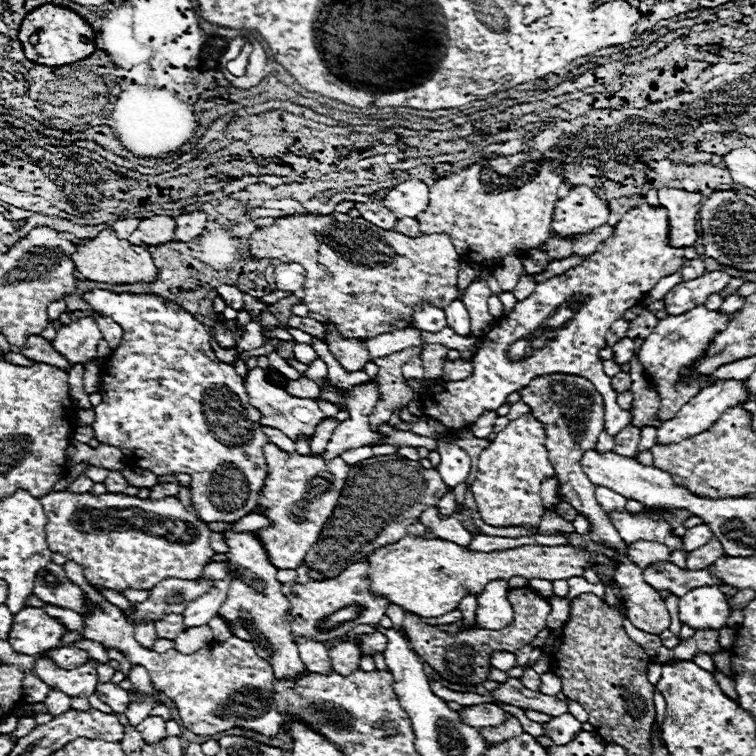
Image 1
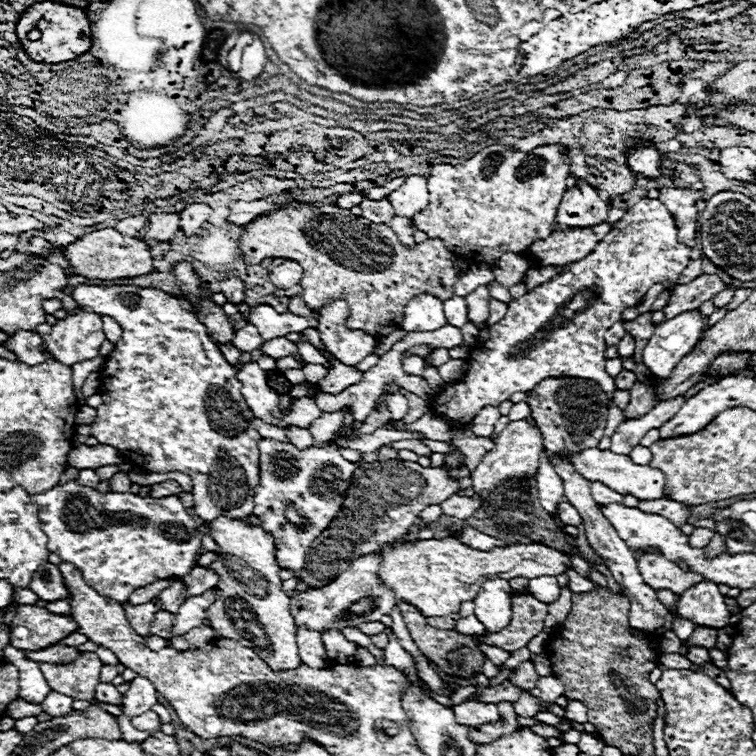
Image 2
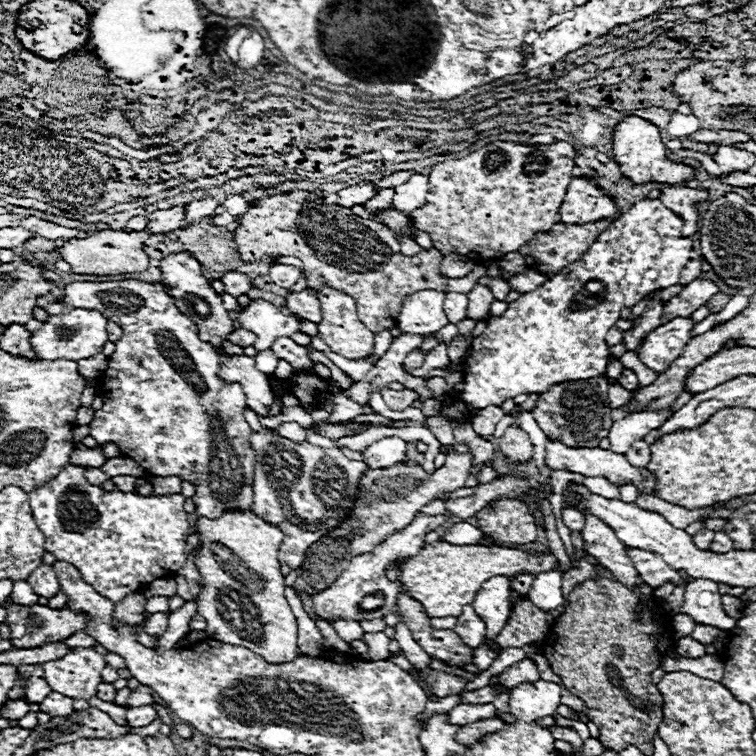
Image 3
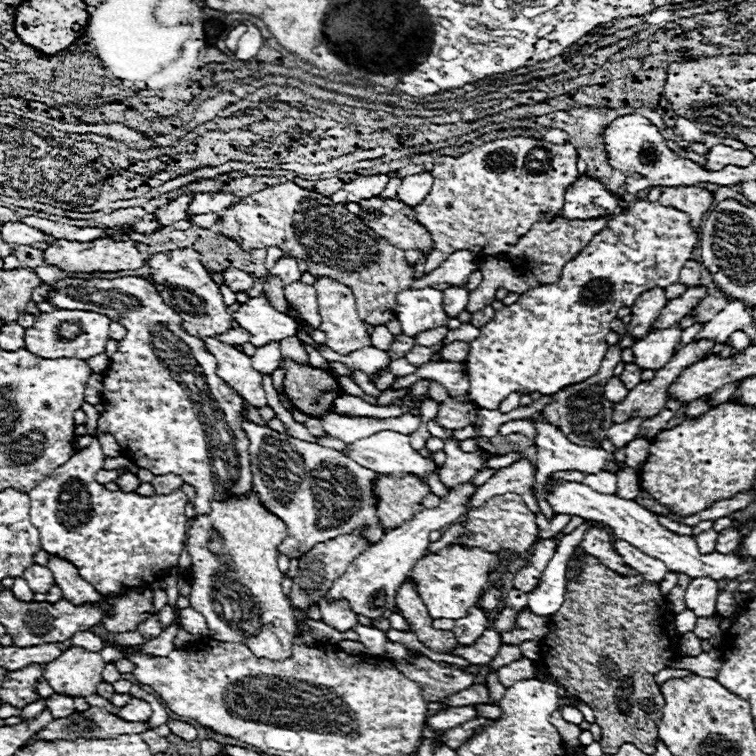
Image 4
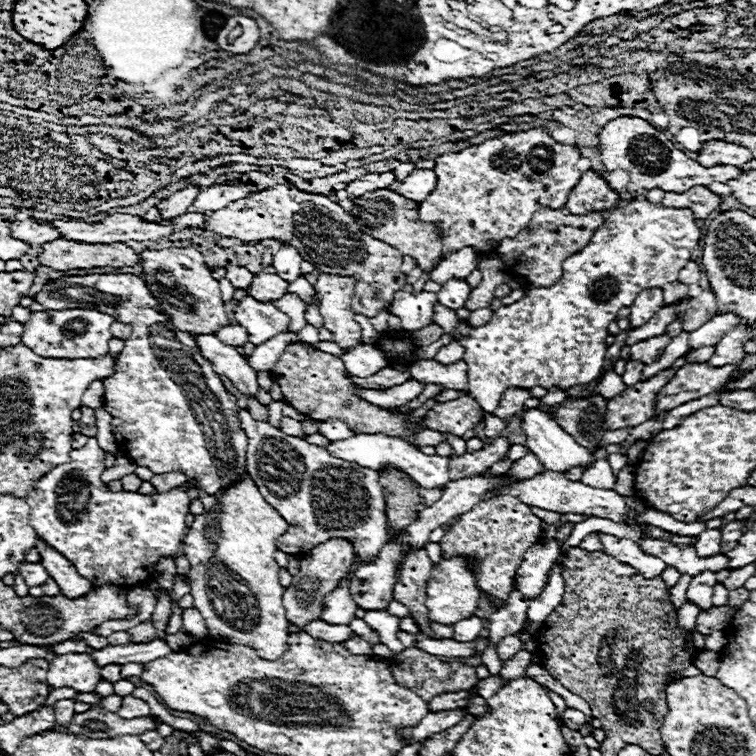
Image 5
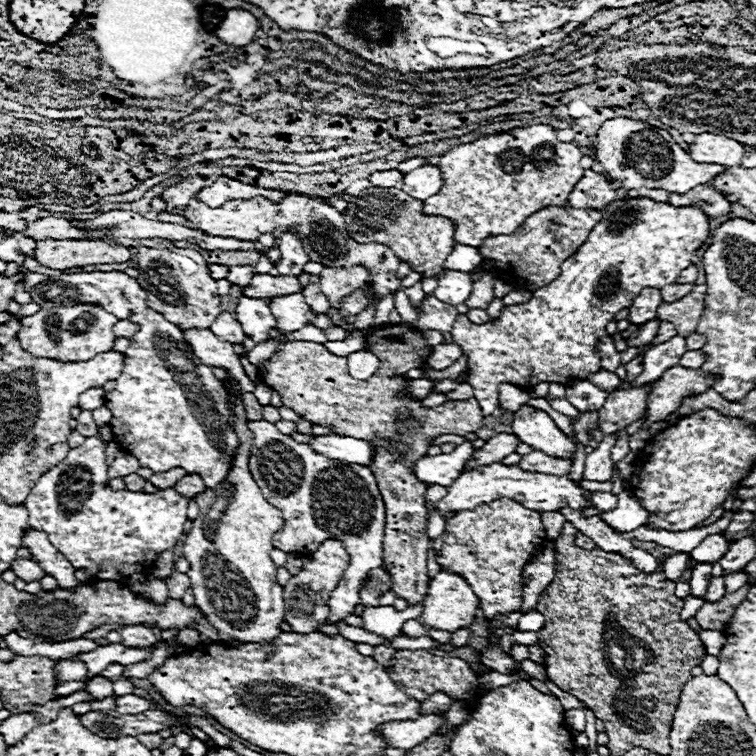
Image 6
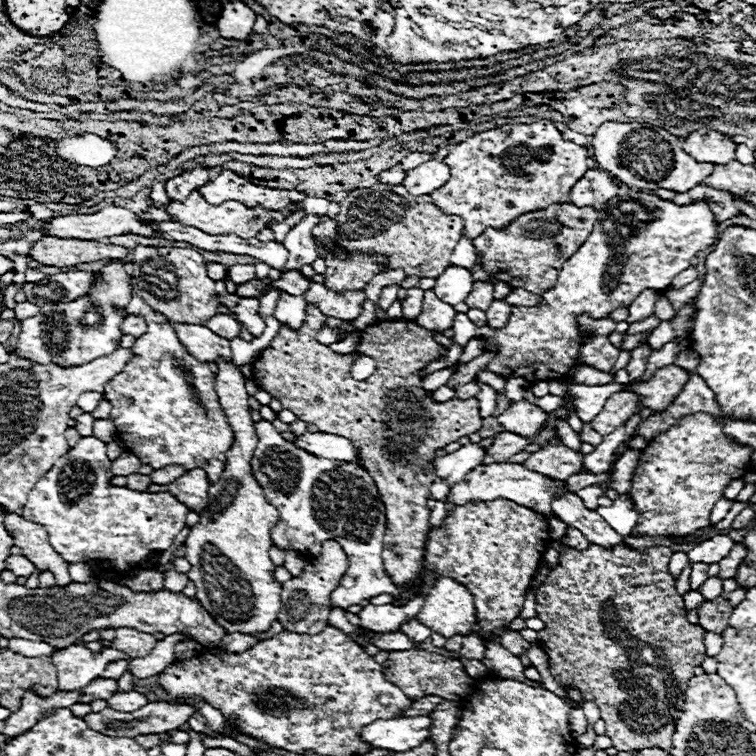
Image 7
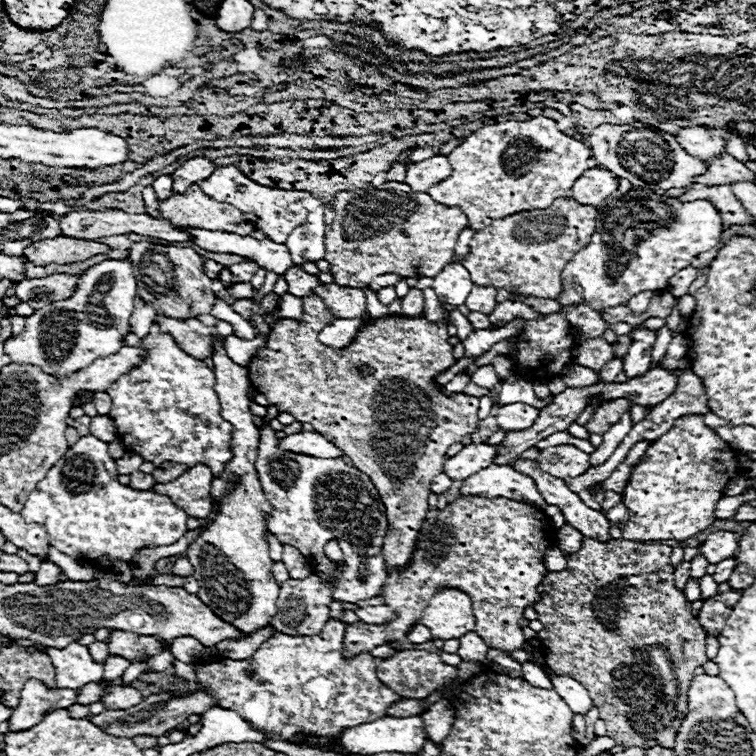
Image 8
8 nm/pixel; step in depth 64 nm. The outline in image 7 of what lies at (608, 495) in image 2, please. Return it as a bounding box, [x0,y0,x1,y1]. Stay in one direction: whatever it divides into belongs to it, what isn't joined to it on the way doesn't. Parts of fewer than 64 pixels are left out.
[584,426,626,472]

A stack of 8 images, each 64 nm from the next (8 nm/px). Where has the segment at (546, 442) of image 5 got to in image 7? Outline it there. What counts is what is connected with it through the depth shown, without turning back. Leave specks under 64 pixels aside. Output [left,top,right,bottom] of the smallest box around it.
[498,402,556,442]

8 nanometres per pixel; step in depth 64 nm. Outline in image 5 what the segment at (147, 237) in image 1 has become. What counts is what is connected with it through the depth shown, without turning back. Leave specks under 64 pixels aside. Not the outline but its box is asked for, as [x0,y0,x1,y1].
[158,184,200,220]

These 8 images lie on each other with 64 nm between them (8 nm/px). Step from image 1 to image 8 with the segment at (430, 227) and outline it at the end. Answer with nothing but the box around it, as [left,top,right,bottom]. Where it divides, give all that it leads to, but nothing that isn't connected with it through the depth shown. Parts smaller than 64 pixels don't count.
[428,116,592,230]

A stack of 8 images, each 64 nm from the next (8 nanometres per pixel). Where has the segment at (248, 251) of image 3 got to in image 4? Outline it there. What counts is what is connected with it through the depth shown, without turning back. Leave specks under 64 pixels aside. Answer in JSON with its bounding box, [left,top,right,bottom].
[218,182,414,350]

